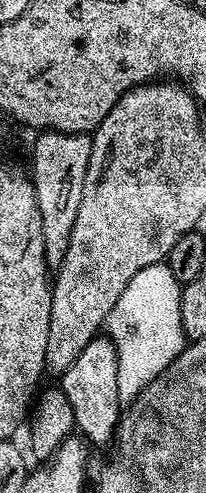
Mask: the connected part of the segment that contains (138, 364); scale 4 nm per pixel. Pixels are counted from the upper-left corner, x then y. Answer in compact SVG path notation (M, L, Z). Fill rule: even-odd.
M167 264L151 265L130 279L128 289L122 291L122 299L114 303L106 333L118 355L118 395L121 402L131 402L184 350L186 338L180 315L181 288Z

